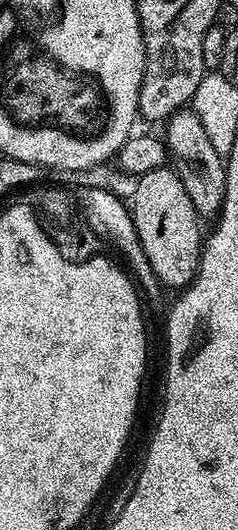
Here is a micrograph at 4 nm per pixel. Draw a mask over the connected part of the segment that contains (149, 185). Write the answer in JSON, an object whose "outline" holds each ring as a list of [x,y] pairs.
{"outline":[[[169,165],[158,166],[141,175],[135,182],[138,183],[134,186],[132,213],[136,232],[139,233],[152,272],[163,287],[185,288],[196,276],[202,259],[204,229],[196,208],[192,200],[188,200],[188,192],[184,192],[180,176]]]}

